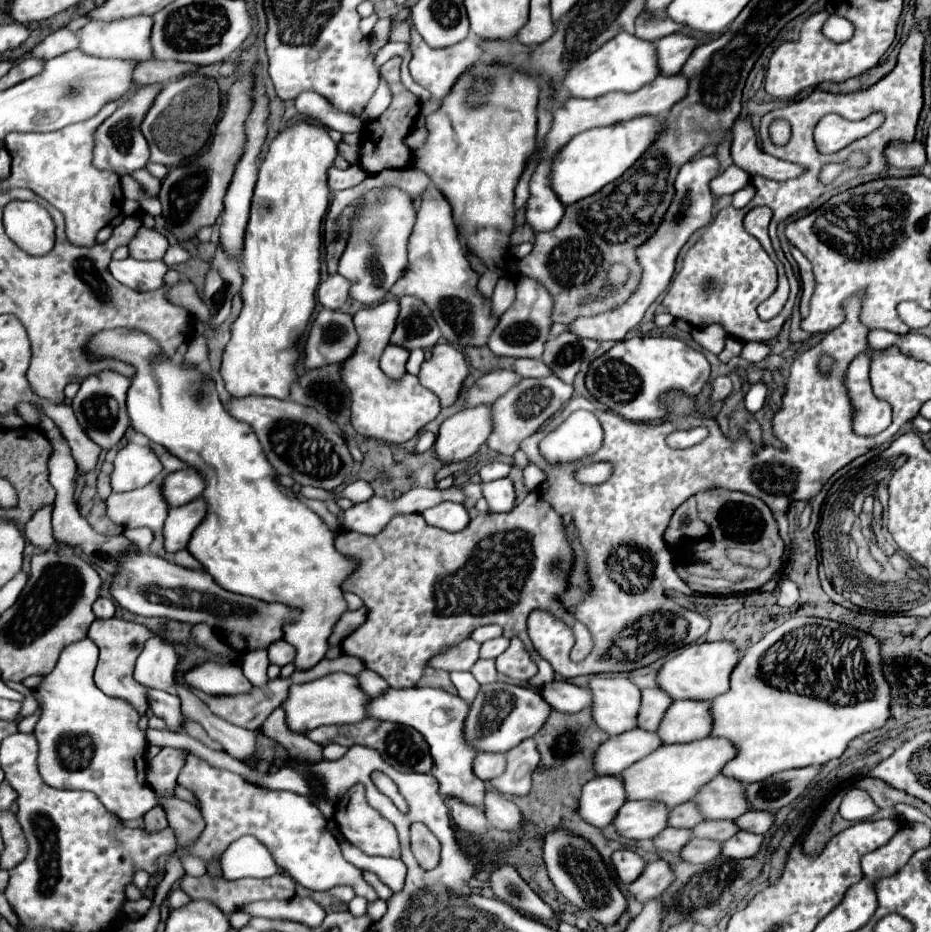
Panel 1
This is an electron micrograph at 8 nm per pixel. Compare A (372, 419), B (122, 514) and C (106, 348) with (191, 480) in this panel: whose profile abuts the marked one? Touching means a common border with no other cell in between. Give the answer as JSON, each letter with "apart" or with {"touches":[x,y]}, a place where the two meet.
{"A":"apart","B":{"touches":[163,493]},"C":{"touches":[203,477]}}

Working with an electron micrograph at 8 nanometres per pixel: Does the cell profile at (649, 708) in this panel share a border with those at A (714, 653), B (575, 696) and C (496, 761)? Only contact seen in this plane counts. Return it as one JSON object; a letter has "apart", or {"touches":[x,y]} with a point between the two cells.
{"A":{"touches":[666,692]},"B":"apart","C":"apart"}

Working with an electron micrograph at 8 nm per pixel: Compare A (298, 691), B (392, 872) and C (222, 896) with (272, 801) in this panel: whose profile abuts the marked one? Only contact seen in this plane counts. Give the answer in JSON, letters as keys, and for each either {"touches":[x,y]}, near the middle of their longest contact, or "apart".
{"A":"apart","B":{"touches":[345,857]},"C":{"touches":[288,875]}}

